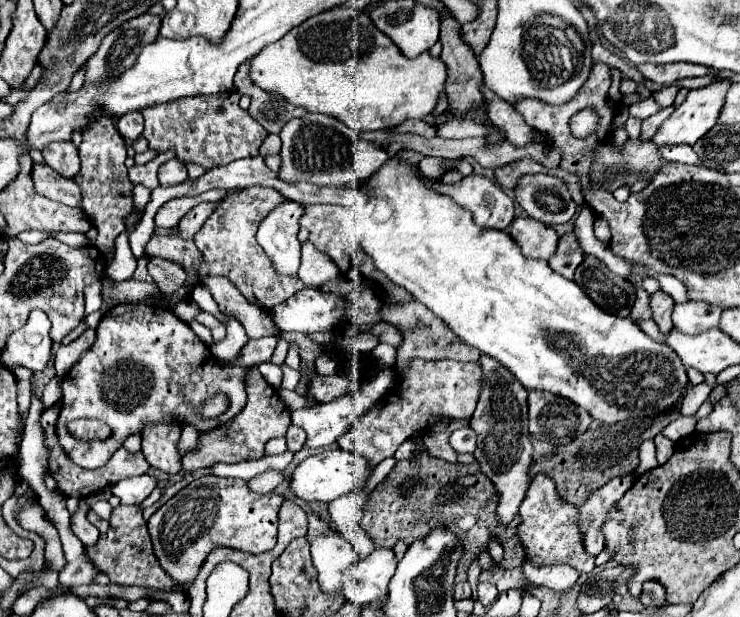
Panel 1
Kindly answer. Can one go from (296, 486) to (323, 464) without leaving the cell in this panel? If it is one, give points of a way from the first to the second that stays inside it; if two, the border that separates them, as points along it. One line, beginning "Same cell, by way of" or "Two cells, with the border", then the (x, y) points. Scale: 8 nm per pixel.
Same cell, by way of (309, 478)

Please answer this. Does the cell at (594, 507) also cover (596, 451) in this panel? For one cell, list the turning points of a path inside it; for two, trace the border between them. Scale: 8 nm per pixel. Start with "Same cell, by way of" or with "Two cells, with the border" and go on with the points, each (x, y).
Two cells, with the border (577, 507), (582, 506), (588, 500), (588, 495), (591, 492), (597, 491), (597, 488), (606, 484), (609, 480), (617, 476), (634, 474)

